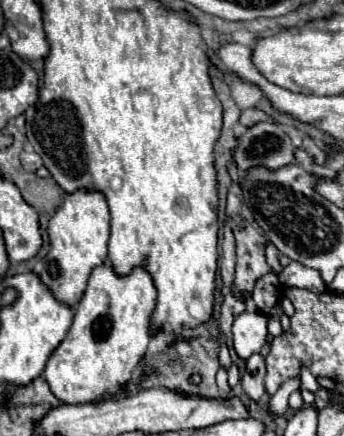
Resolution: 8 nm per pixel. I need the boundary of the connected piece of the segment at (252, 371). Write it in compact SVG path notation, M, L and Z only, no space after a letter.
M253 354L253 356L251 356L251 362L247 360L247 370L245 370L245 376L241 378L243 390L245 390L253 400L259 400L259 398L265 394L265 384L263 384L265 374L267 374L265 356L263 356L263 354Z

